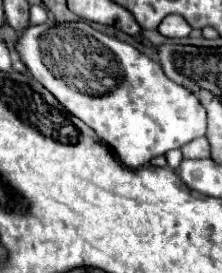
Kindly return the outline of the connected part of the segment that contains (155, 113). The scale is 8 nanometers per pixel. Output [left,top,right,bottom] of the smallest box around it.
[16,22,206,168]

